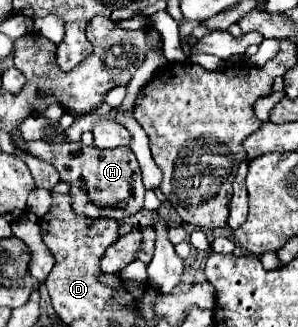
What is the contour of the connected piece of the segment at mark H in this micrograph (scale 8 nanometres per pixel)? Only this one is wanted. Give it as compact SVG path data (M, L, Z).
M18 139L16 147L26 151L42 161L48 161L56 167L62 181L68 181L72 193L86 193L86 197L72 197L74 211L86 217L112 217L124 219L142 209L144 203L144 185L140 177L138 161L130 147L116 147L116 149L98 149L86 147L82 143L64 143L64 145L50 145L46 141L24 141Z

